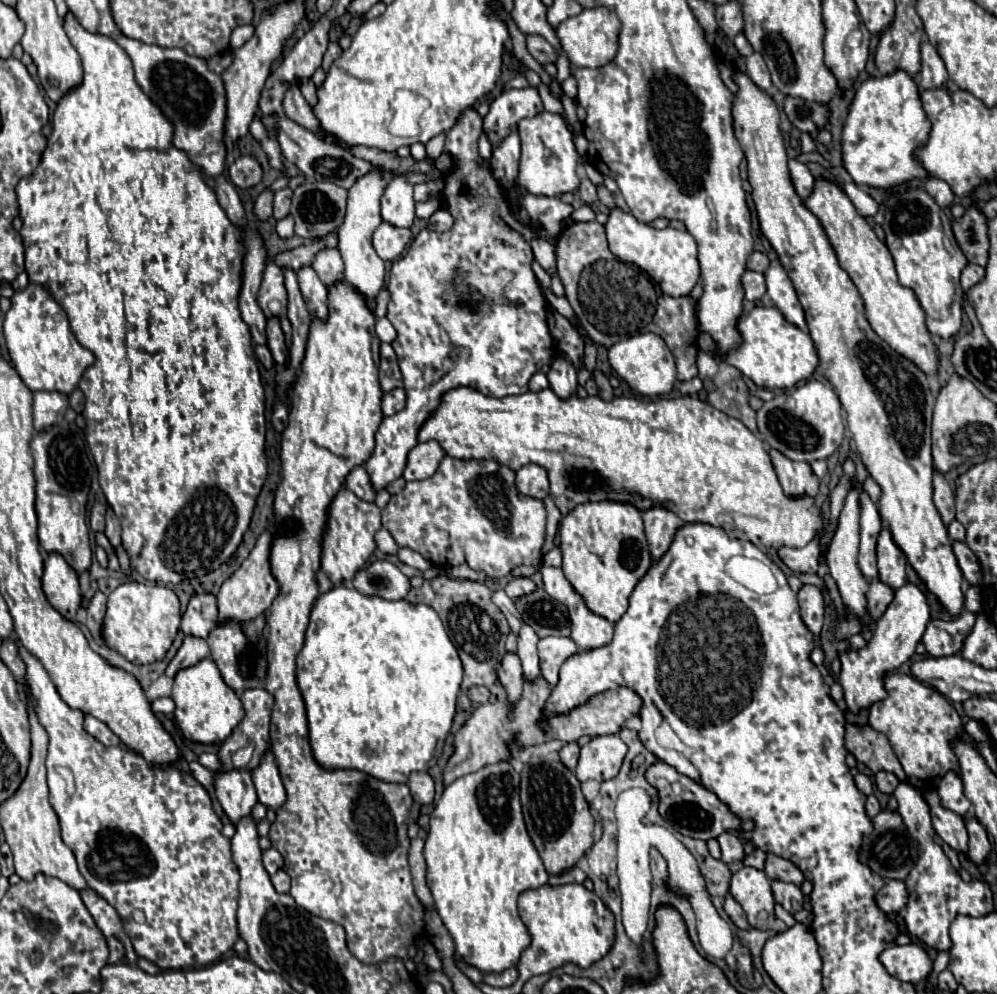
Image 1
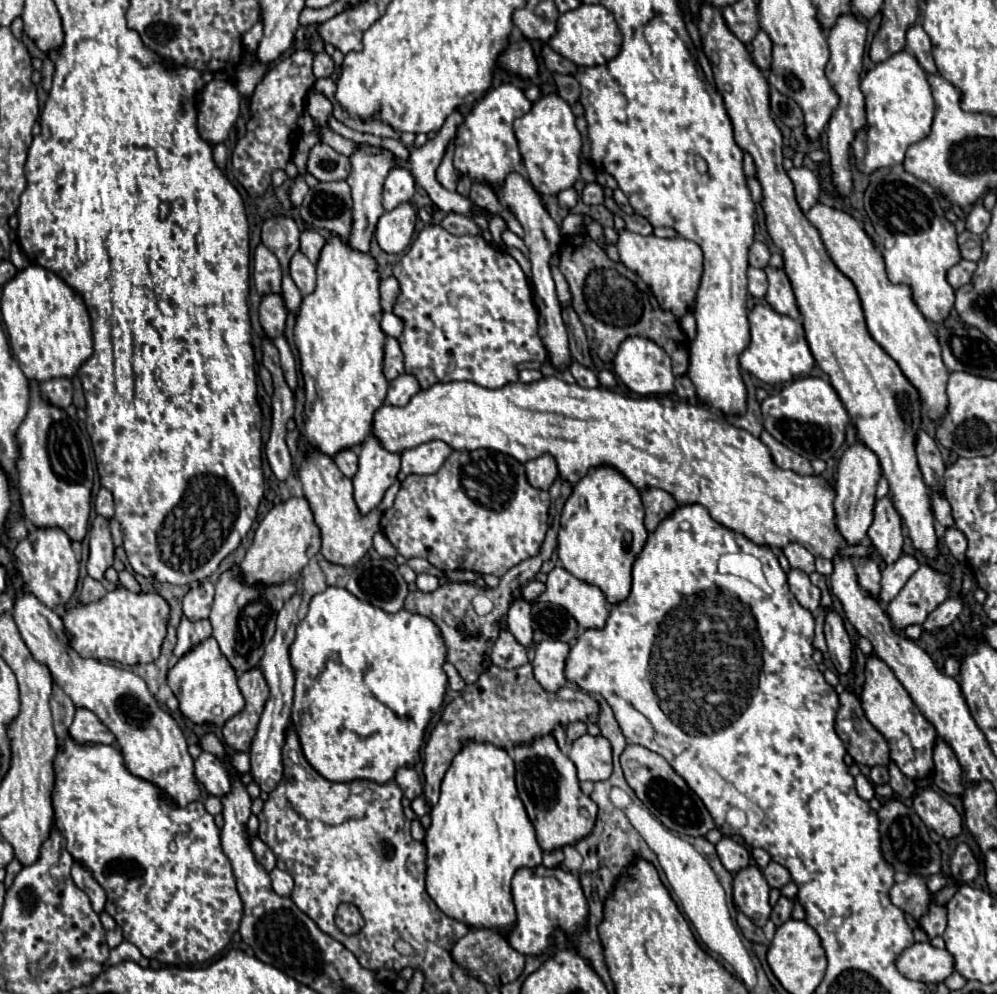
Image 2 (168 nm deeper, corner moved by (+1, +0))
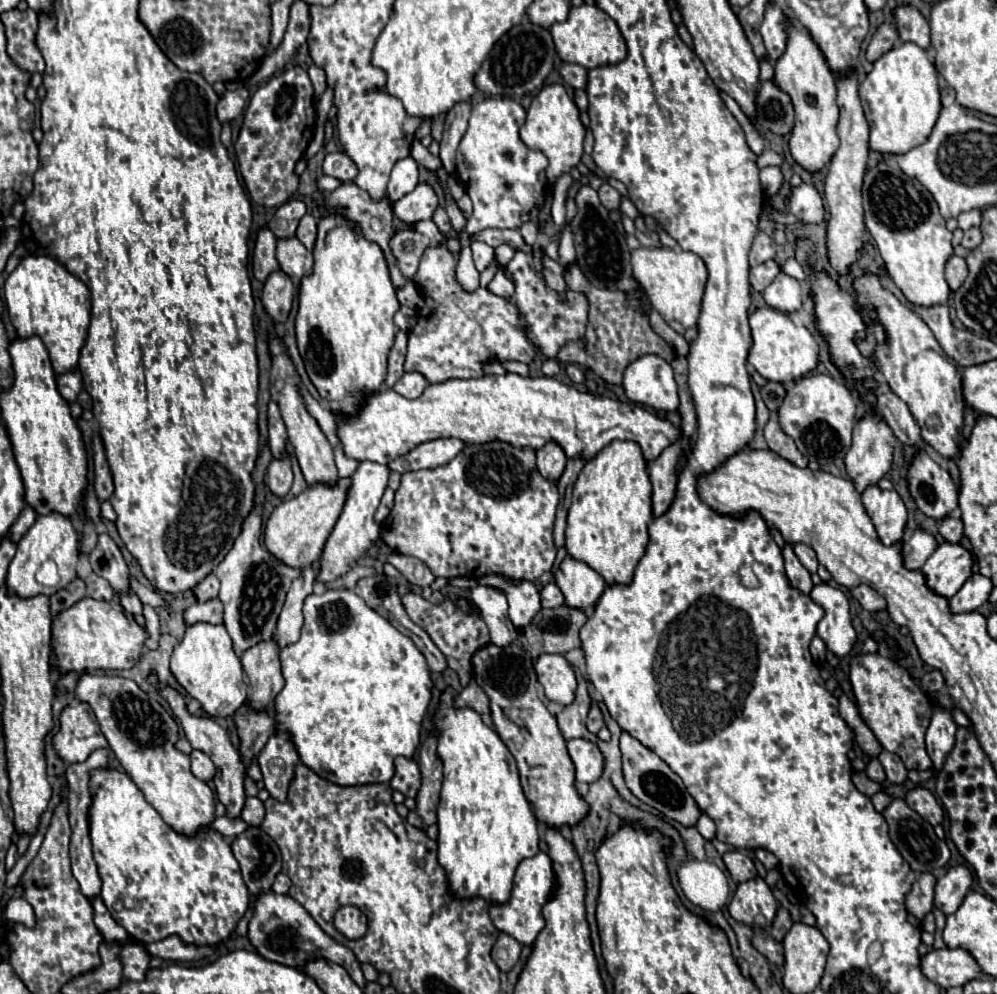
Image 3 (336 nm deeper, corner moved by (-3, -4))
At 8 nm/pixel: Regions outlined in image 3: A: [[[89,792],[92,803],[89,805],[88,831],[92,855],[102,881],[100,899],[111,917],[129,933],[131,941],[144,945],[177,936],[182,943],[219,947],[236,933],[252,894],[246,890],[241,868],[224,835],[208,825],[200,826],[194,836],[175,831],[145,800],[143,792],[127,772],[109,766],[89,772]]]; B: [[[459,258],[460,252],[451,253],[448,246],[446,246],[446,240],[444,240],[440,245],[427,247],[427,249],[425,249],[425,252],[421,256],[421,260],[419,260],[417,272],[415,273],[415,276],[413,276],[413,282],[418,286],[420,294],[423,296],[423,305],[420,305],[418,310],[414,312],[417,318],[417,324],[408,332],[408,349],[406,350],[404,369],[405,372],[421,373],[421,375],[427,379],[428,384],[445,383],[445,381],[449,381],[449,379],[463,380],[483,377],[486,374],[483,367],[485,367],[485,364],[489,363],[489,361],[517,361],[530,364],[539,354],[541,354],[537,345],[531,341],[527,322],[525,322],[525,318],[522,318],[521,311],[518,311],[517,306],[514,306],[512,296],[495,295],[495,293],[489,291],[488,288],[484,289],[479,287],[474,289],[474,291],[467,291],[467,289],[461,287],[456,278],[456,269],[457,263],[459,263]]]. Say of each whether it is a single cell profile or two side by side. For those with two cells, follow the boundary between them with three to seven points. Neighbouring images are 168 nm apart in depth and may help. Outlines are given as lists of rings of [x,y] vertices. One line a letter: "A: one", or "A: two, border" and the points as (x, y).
A: one
B: one

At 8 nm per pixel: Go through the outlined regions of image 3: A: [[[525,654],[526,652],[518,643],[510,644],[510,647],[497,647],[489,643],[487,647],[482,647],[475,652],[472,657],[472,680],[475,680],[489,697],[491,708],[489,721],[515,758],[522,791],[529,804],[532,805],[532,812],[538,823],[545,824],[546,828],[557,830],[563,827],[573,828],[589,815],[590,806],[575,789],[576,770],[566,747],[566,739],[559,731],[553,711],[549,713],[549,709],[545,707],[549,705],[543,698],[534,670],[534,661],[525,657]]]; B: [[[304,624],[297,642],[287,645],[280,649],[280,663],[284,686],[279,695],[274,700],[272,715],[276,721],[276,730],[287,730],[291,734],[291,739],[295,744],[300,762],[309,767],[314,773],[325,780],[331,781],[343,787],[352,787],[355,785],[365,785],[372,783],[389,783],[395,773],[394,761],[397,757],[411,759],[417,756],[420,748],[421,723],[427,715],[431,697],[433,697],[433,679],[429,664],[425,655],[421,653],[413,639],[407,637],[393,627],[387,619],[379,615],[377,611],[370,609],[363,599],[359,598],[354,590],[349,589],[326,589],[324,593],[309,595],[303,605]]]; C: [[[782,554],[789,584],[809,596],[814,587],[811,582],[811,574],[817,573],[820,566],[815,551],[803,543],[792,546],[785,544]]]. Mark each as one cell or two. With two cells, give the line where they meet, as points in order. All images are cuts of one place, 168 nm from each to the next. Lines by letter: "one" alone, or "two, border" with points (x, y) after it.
A: one
B: one
C: two, border (792, 546), (792, 552), (810, 574)

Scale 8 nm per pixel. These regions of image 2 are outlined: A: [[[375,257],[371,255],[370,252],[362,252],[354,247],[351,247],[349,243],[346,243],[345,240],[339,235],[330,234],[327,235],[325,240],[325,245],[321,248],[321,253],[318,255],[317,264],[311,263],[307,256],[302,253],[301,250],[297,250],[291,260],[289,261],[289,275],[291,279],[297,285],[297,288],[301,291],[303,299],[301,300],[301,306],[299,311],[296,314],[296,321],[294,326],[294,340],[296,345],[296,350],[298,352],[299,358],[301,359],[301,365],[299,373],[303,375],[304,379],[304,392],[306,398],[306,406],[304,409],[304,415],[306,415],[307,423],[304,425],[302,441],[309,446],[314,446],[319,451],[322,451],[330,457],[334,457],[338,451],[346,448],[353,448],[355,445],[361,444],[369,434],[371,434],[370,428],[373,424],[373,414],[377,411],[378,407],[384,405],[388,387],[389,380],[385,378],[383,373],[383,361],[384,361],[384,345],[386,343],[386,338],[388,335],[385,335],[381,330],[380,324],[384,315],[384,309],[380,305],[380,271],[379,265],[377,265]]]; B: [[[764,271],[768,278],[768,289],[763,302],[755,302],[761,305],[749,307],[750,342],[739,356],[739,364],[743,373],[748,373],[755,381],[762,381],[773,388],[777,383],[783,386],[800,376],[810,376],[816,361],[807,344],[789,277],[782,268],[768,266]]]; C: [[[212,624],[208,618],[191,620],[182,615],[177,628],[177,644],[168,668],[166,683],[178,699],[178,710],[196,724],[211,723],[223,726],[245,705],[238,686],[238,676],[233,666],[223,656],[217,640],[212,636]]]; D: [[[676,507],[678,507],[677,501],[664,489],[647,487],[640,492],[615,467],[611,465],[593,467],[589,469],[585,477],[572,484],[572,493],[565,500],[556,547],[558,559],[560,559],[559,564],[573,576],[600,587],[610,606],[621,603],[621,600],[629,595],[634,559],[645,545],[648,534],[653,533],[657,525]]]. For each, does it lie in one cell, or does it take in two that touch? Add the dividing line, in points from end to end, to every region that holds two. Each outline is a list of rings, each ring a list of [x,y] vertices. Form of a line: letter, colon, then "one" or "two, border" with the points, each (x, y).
A: two, border (315, 264), (314, 287), (303, 296)
B: two, border (762, 302), (767, 303), (778, 312), (800, 320)
C: two, border (211, 636), (196, 642), (171, 663)
D: two, border (641, 492), (643, 524), (648, 533)

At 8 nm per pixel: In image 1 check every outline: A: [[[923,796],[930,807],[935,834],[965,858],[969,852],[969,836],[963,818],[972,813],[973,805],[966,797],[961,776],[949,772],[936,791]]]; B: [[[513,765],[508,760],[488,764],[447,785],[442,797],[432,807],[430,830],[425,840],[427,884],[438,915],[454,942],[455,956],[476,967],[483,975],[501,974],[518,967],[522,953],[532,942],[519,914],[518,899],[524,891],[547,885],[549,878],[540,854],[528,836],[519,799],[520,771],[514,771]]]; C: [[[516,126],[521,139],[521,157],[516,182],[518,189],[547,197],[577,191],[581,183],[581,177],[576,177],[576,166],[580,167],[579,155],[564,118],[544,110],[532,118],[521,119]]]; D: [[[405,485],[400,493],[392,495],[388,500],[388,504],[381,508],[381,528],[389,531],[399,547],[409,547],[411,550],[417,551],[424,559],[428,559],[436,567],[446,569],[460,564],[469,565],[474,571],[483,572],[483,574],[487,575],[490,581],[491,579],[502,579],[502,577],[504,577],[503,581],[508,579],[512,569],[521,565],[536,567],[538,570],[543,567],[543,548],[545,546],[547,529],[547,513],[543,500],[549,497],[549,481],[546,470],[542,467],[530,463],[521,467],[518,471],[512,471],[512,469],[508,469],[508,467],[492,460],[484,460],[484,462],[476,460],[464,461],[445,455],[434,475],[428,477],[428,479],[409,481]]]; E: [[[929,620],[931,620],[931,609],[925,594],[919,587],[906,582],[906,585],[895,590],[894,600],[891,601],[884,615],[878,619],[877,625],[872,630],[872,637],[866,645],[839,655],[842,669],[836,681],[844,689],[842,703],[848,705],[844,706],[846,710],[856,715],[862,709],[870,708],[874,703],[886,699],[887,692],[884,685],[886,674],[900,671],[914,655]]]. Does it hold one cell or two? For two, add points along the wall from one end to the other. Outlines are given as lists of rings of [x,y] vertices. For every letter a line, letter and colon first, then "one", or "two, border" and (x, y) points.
A: two, border (936, 791), (939, 802), (944, 807), (957, 812), (963, 817)
B: one
C: one
D: two, border (515, 471), (515, 487), (523, 494), (542, 501)
E: one

